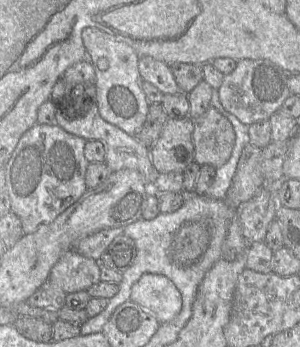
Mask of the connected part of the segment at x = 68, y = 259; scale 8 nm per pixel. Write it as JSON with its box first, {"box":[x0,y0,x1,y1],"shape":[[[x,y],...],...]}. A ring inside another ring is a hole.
{"box":[48,249,101,294],"shape":[[[74,249],[66,251],[52,267],[48,281],[66,294],[87,290],[100,282],[101,264]]]}

